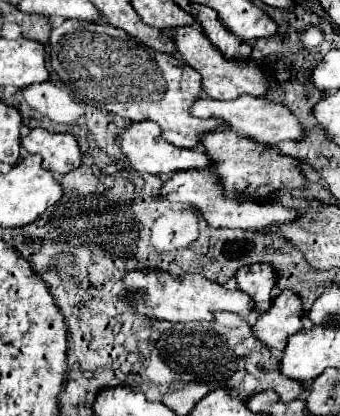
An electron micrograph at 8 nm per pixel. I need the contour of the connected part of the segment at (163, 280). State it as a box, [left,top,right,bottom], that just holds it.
[125,271,253,323]

